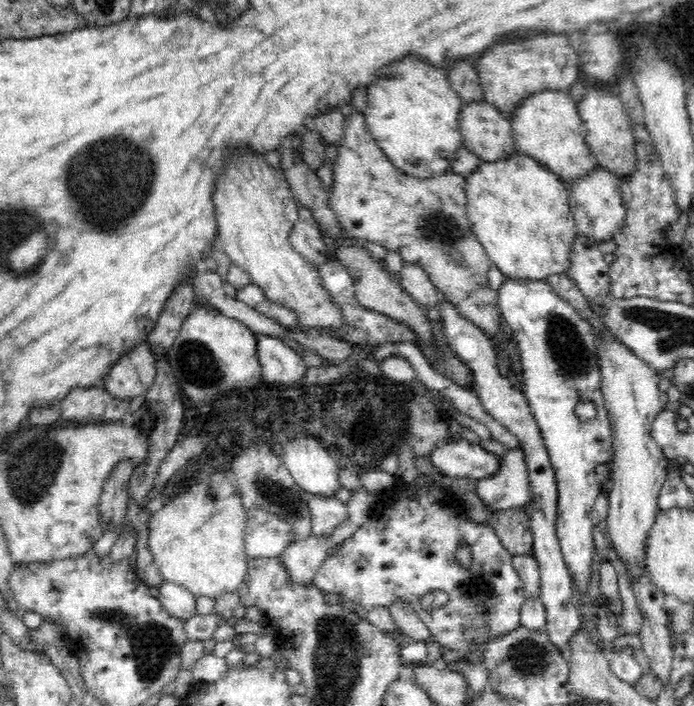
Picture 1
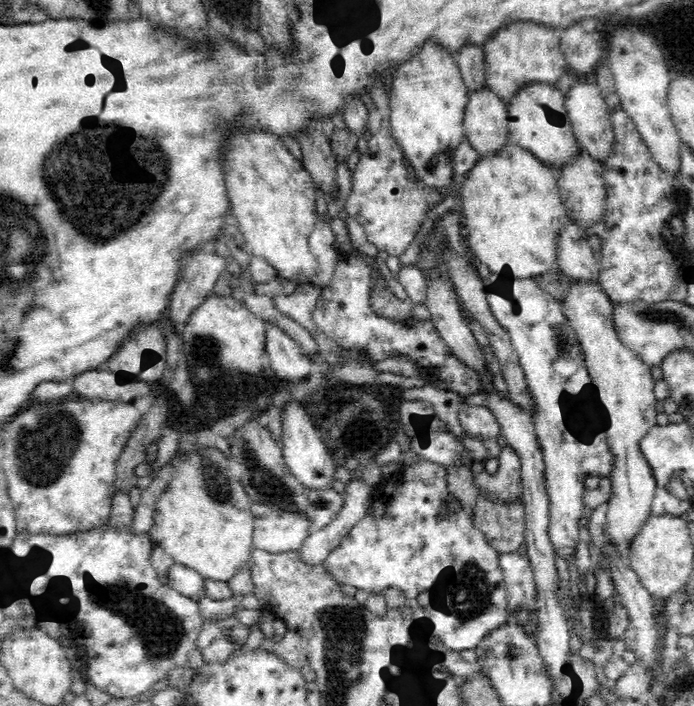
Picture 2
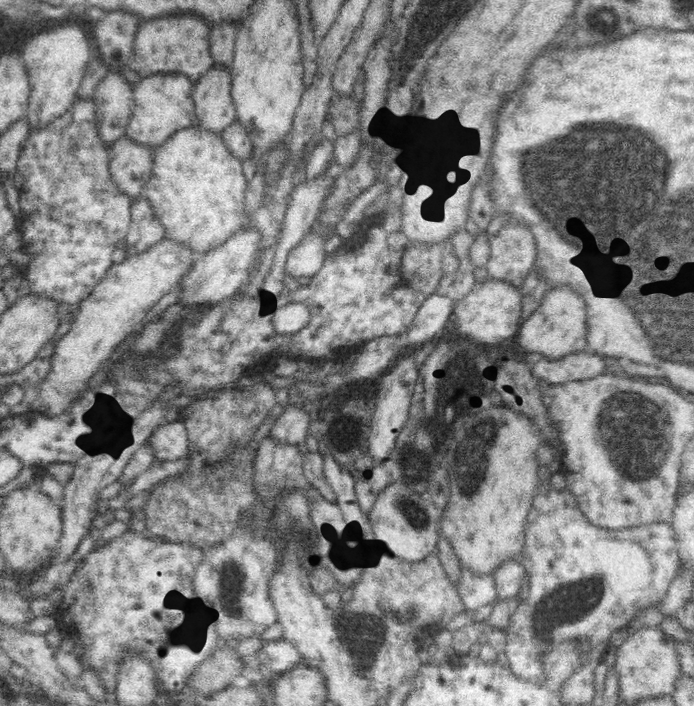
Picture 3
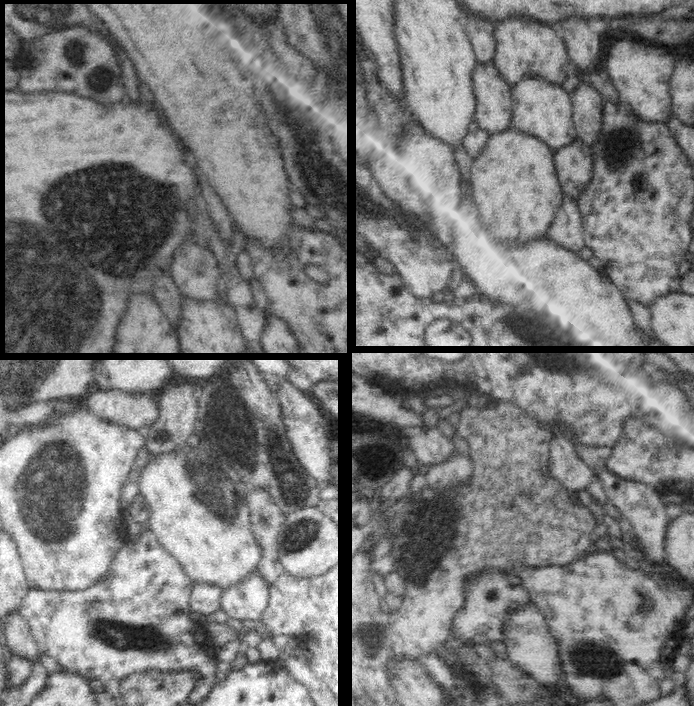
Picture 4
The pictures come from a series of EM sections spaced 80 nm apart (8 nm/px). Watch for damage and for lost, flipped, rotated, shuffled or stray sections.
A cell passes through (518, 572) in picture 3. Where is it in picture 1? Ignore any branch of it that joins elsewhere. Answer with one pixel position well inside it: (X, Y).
(180, 604)

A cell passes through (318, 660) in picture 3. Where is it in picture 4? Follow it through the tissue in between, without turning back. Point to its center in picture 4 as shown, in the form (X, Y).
(509, 515)

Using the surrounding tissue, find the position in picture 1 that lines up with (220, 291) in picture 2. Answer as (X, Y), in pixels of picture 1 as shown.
(202, 296)

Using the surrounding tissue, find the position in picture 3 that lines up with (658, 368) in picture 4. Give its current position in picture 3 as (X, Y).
(54, 351)

